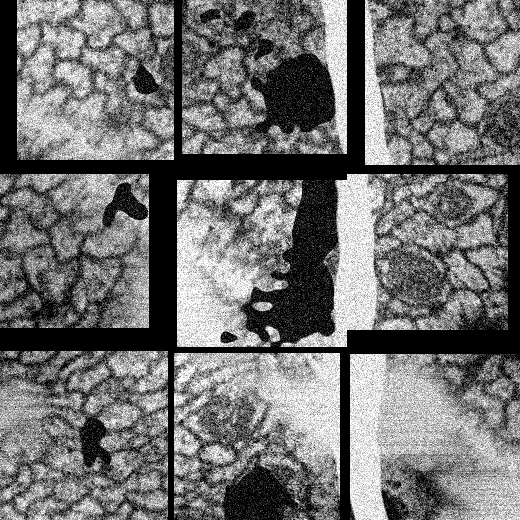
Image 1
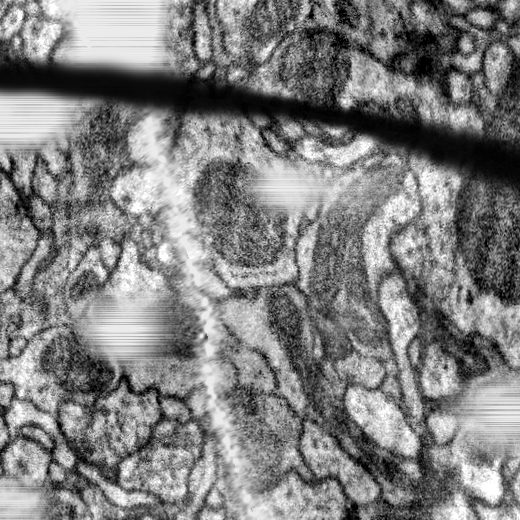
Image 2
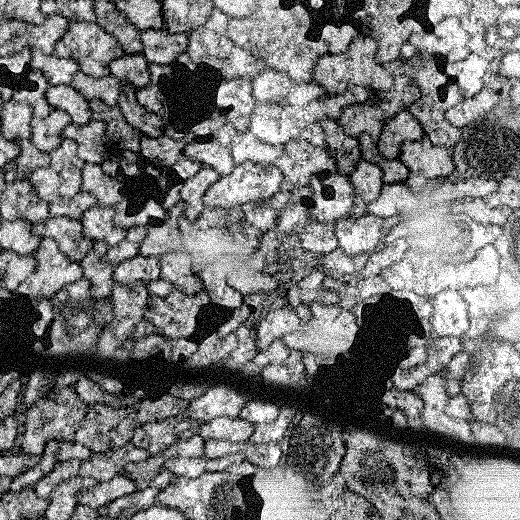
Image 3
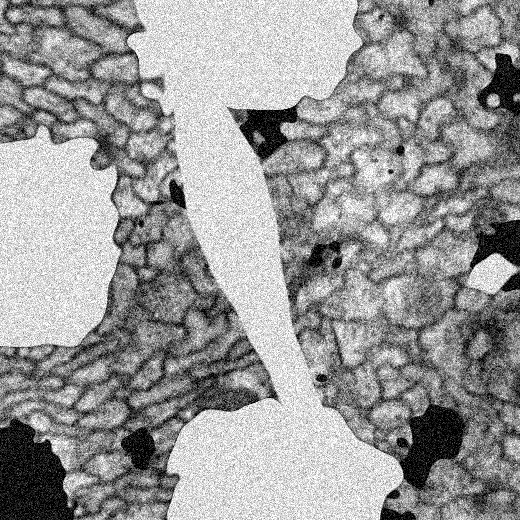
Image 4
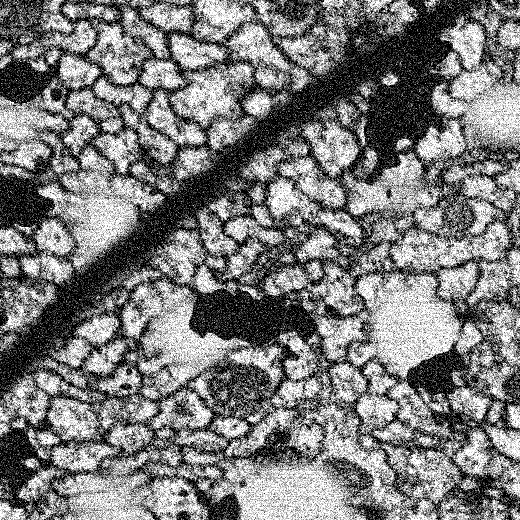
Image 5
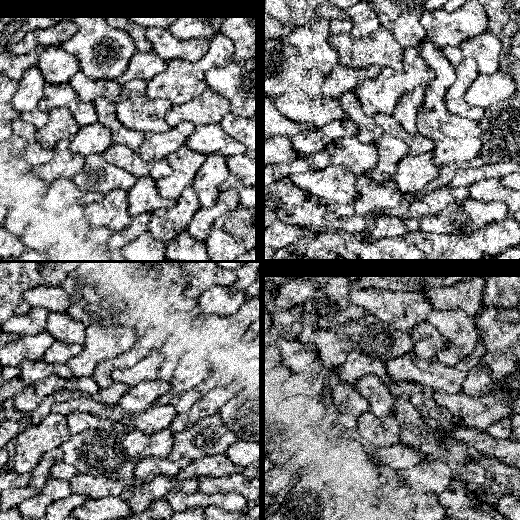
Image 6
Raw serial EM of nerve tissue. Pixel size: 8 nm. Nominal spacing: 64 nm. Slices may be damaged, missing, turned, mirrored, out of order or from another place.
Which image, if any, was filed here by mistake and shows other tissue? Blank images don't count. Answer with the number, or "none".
2

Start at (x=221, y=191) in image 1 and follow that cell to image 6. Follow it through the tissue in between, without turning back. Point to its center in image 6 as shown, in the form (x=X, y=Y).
(x=244, y=171)

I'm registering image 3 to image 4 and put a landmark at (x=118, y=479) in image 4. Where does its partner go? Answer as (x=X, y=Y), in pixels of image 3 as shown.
(x=168, y=450)

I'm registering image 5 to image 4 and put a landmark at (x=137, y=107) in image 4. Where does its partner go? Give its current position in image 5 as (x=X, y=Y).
(x=179, y=119)

